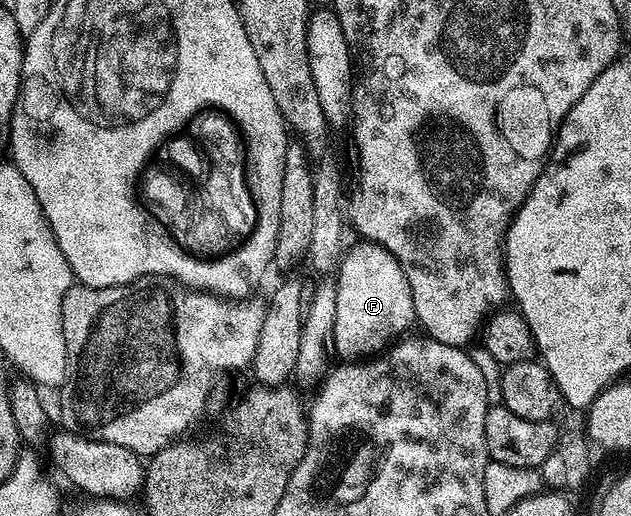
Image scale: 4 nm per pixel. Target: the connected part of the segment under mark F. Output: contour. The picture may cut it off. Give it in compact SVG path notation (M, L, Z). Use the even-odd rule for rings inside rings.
M360 240L358 244L352 249L350 246L344 252L334 278L337 287L337 323L333 327L331 343L334 356L336 353L338 360L343 363L358 363L382 354L388 346L398 342L408 332L406 329L410 325L416 324L413 295L409 279L405 279L405 271L401 271L401 263L397 263L397 259L389 255L389 251L371 241Z

